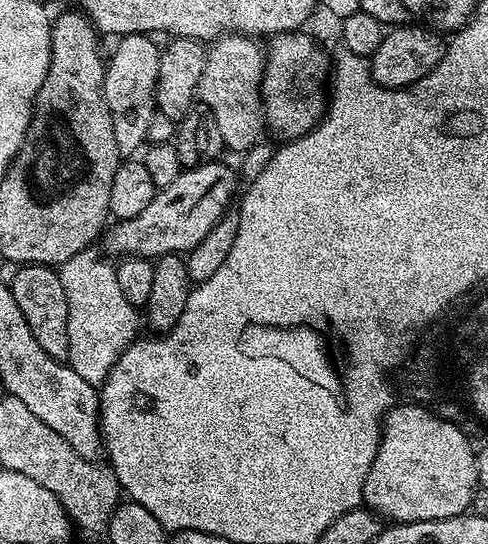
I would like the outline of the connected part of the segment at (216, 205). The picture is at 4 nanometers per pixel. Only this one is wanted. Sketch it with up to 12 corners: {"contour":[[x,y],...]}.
{"contour":[[224,161],[188,167],[104,237],[119,256],[191,251],[239,186]]}

